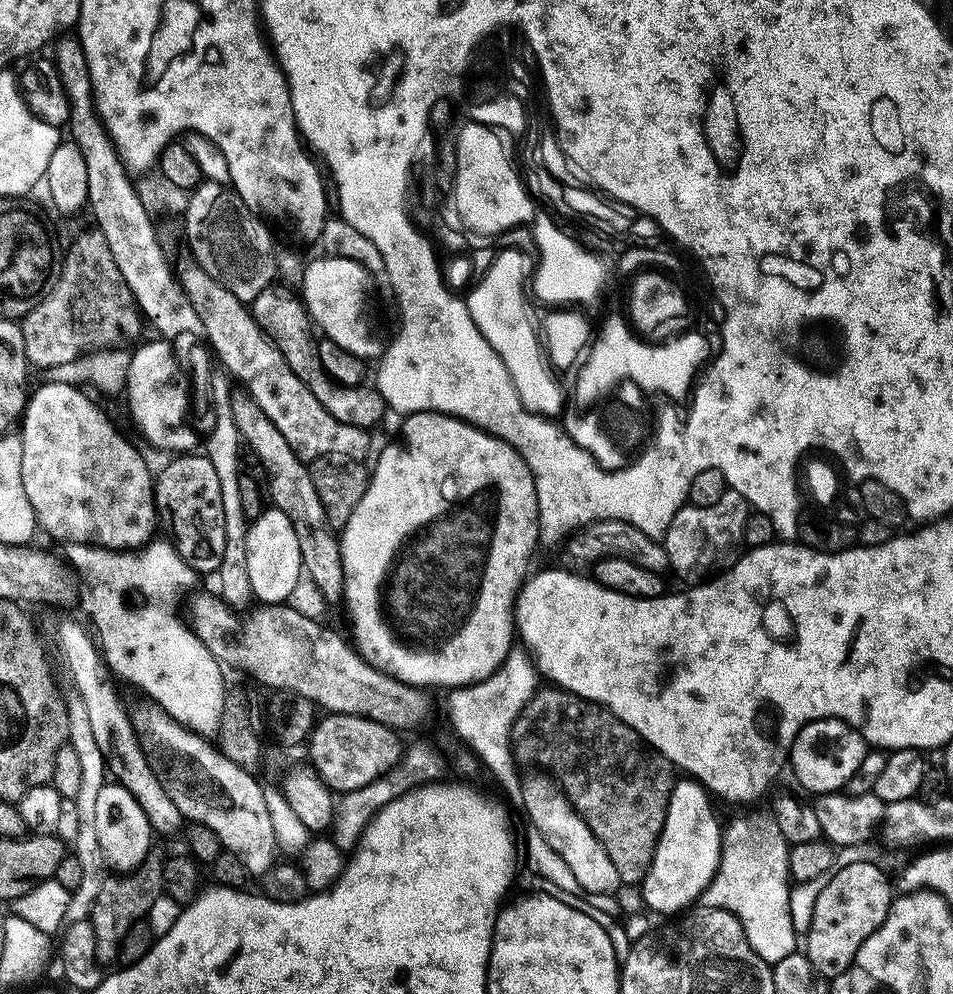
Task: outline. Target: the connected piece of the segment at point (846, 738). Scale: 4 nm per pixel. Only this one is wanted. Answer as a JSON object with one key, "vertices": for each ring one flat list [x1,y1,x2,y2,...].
{"vertices":[[815,720,806,725,796,736,796,741,792,743,790,753,790,772,796,775,796,780,811,794,823,794,825,792,838,792,847,785,850,778,862,766,862,758,869,752,869,745,864,743,864,739,853,730,850,725,841,720]]}

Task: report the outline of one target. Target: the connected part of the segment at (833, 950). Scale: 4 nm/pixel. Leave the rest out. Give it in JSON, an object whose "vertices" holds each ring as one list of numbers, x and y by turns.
{"vertices":[[867,858,839,865,824,880,824,890,818,894,818,902,814,902,814,914,806,933,806,955,814,970,825,978,846,971,854,962,862,942,882,926,893,899,893,881,891,884,887,874]]}

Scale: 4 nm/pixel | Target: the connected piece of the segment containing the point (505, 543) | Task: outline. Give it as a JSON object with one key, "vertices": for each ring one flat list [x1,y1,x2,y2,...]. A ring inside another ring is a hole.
{"vertices":[[409,412,403,417,404,425,400,428,400,441,396,440,382,450,376,468,371,469,366,494,354,506,354,514,339,533,342,570,344,571,344,596,342,608,348,611,352,619,354,647,374,668,379,668,386,675,410,684,417,690,424,688,467,688,480,680,495,677,504,665,504,659,514,650,514,605,520,587,529,575,528,563,532,560,532,551,536,543,541,543,540,511,538,494,534,490,534,478,530,466,502,438,492,436,481,428,476,428,467,420,456,416,447,416,441,412]]}

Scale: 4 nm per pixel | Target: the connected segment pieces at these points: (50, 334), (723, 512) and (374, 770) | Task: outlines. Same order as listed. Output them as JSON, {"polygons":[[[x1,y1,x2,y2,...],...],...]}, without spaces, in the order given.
{"polygons":[[[97,226,82,229,73,238,54,283,43,298,37,299,34,310,19,321,29,365,48,370,74,362,89,352,115,349,123,345,123,340,139,341,140,324,140,309]],[[731,490,724,492,714,506,685,503,676,511,662,537,671,571,676,571,682,579,689,580,689,585,695,586,720,575,727,568,733,568,746,548,744,531,749,511,750,505,740,497,740,493]],[[327,713,313,727,306,744,309,763,329,789,338,794,362,788,386,774,401,758,395,731,364,716]]]}

